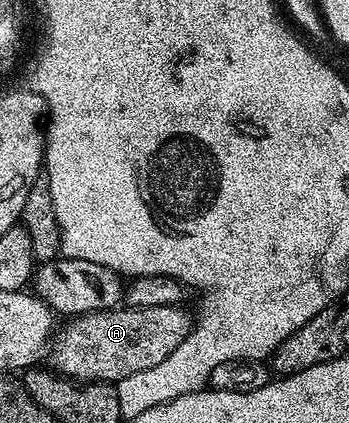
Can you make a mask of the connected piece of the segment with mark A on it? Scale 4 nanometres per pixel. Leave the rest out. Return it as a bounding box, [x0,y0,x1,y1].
[48,305,196,383]

